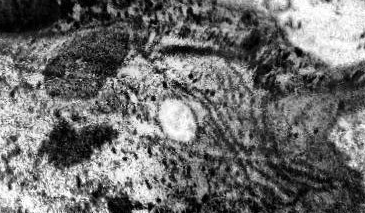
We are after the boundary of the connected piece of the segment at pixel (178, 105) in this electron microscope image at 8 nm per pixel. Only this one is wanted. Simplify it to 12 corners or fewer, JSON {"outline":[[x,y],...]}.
{"outline":[[176,96],[160,102],[156,120],[178,144],[200,136],[196,114]]}

